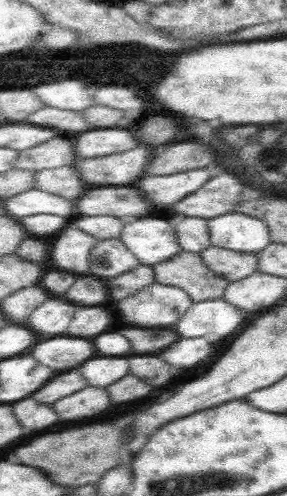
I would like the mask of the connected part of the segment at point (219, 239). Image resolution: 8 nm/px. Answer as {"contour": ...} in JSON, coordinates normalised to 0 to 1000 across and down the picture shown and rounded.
{"contour":[[[791,429],[721,444],[728,494],[833,510],[895,510],[941,490],[923,450],[861,431]]]}

